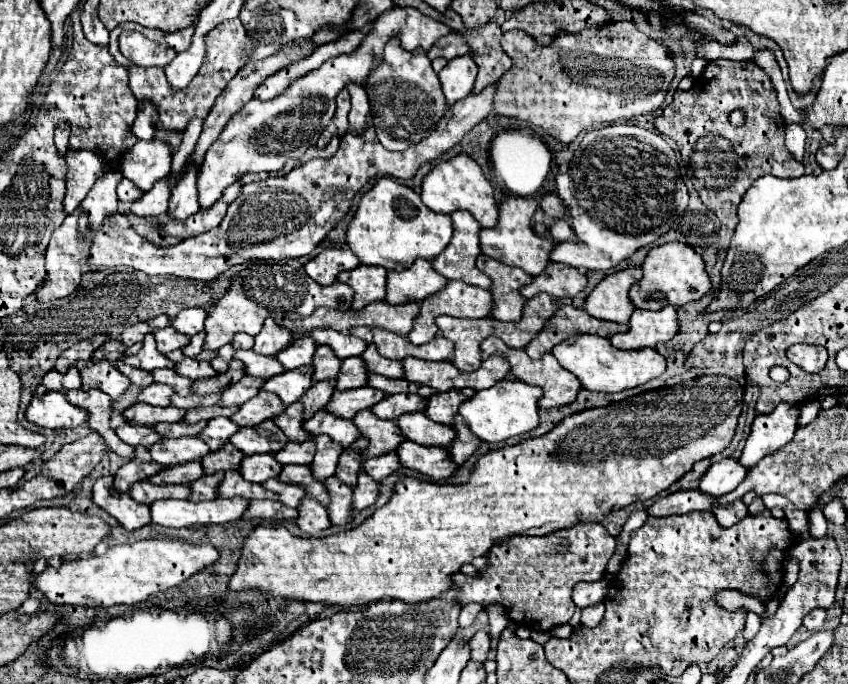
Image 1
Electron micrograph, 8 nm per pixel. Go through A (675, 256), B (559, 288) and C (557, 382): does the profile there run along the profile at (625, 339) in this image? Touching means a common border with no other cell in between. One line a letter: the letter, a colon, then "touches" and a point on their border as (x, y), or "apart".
A: touches (657, 308)
B: apart
C: apart

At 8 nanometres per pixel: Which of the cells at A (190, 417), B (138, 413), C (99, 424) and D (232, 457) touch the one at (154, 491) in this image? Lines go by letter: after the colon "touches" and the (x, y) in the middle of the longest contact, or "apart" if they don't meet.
A: apart
B: apart
C: apart
D: apart

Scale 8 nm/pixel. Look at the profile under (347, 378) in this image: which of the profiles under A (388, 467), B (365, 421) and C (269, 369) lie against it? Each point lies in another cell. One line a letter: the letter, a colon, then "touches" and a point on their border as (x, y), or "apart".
A: apart
B: apart
C: apart

